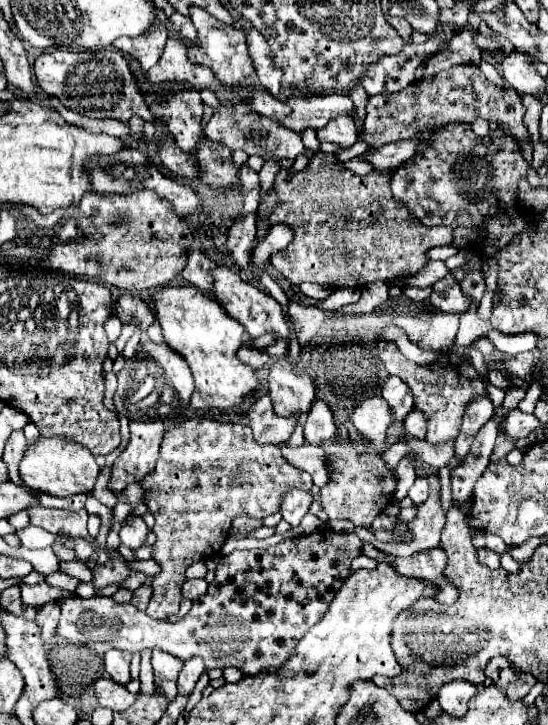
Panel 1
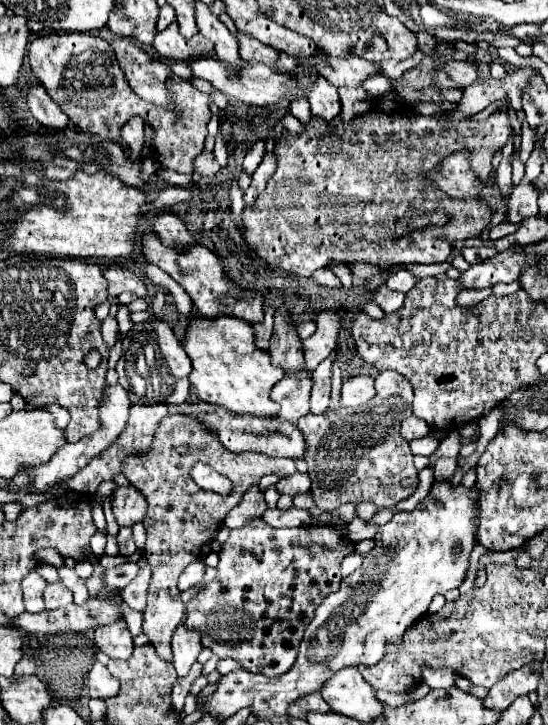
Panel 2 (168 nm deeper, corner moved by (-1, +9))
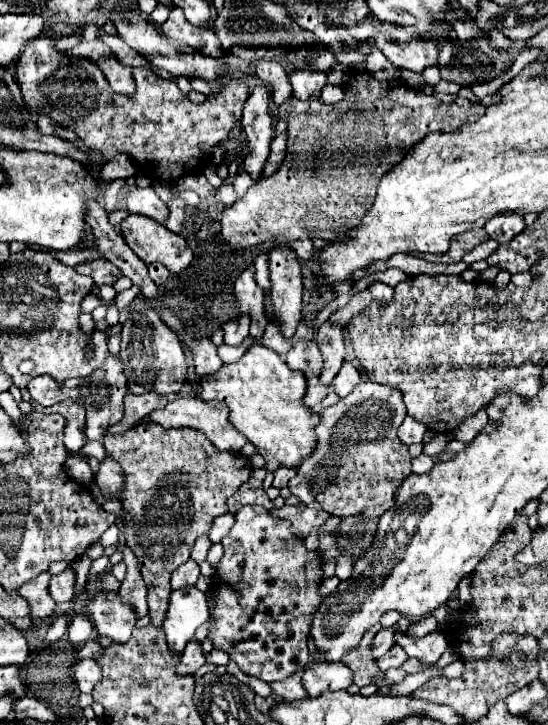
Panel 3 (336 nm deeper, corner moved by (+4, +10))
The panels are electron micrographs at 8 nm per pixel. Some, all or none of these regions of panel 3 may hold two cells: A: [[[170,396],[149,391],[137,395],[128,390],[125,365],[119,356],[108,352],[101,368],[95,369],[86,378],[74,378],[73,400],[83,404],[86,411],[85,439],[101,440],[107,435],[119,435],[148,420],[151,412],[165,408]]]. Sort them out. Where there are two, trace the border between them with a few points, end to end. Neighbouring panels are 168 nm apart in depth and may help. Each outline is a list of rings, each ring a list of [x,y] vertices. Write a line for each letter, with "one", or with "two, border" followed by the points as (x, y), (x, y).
A: two, border (128, 390), (122, 399), (123, 412), (119, 421), (113, 423), (106, 430), (106, 433)

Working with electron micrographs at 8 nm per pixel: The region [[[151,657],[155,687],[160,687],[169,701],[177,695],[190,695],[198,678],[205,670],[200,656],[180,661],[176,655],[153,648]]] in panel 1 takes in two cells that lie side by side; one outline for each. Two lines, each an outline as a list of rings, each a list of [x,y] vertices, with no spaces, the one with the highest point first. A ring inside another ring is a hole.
[[[153,648],[151,657],[155,687],[160,687],[172,701],[177,696],[177,681],[181,667],[184,667],[183,661],[158,648]]]
[[[194,656],[183,661],[177,681],[177,695],[190,695],[198,678],[203,674],[205,665],[200,656]]]

